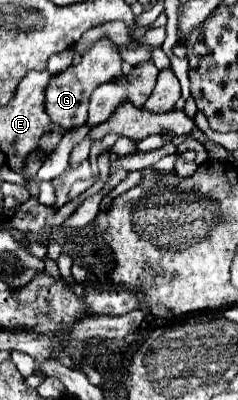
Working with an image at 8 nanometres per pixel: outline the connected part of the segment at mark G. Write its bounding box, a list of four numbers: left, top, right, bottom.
[44,37,122,129]

